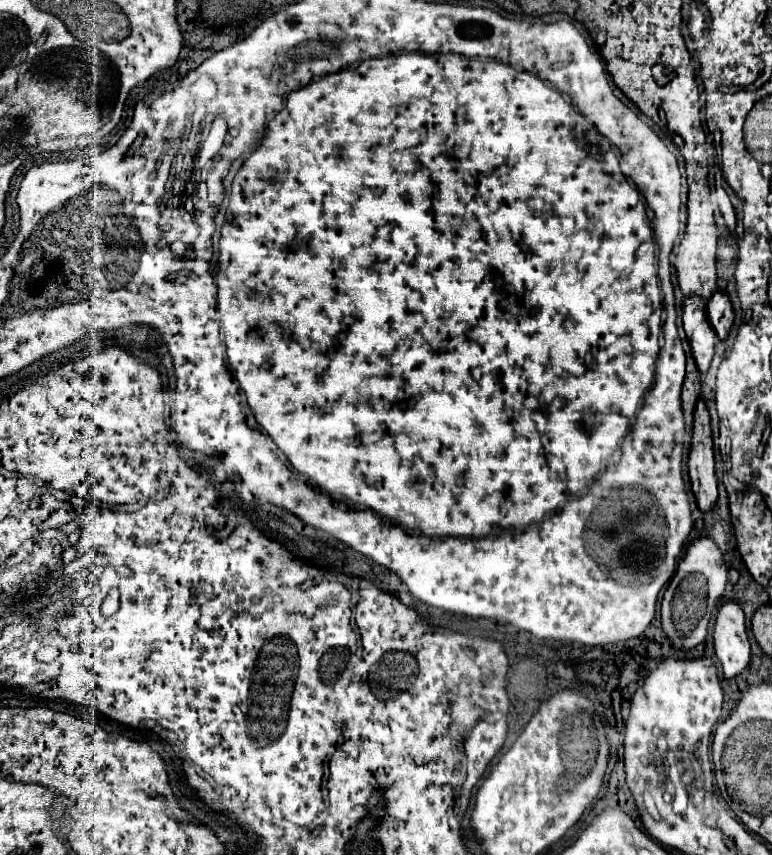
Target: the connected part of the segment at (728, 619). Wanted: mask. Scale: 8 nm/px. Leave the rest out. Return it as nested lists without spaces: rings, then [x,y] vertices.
[[[724,603],[714,625],[714,649],[724,677],[738,677],[750,663],[750,643],[746,635],[744,611],[736,603]]]

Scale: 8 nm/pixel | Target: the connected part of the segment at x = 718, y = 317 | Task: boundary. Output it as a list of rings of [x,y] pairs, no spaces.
[[[716,291],[716,295],[712,295],[712,299],[708,299],[708,303],[706,303],[706,315],[708,315],[708,321],[710,321],[712,329],[716,331],[718,339],[724,341],[734,323],[734,311],[732,311],[728,295],[722,291]]]

